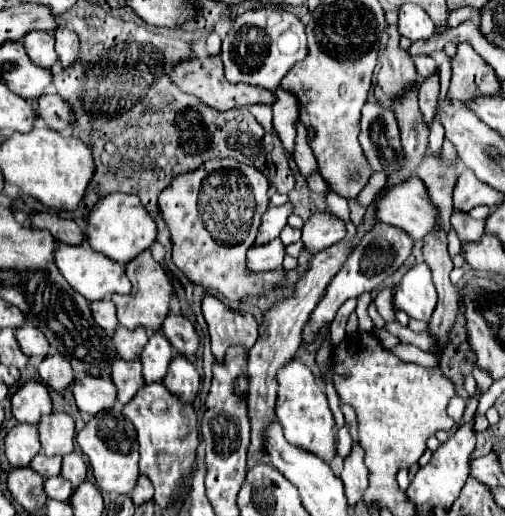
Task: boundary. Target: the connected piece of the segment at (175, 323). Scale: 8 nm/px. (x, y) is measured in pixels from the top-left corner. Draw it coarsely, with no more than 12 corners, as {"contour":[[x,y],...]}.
{"contour":[[169,313],[161,333],[179,353],[195,357],[199,337],[183,315]]}

